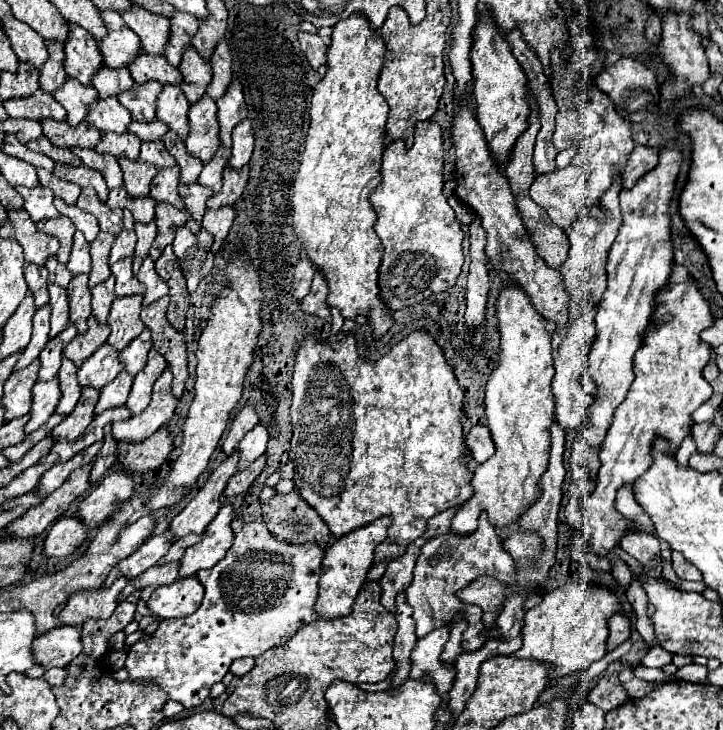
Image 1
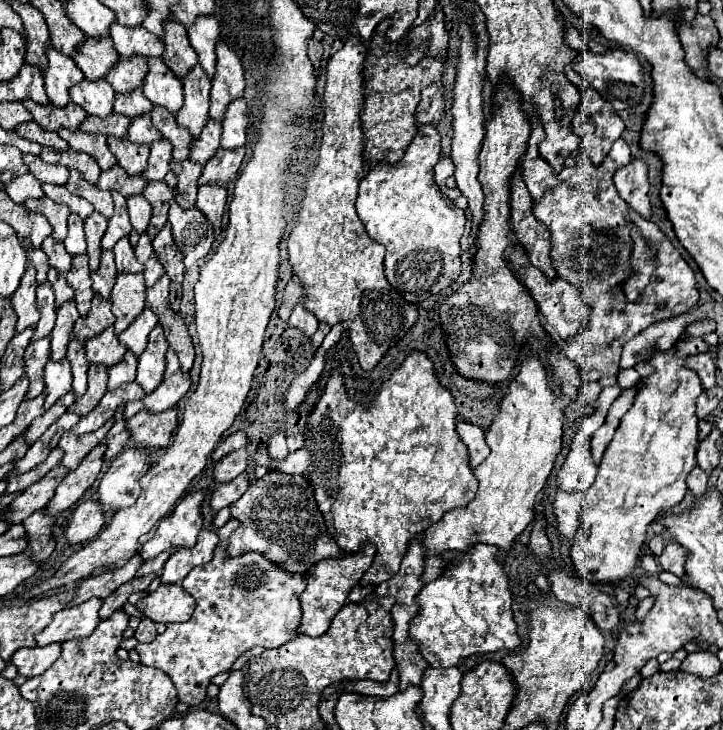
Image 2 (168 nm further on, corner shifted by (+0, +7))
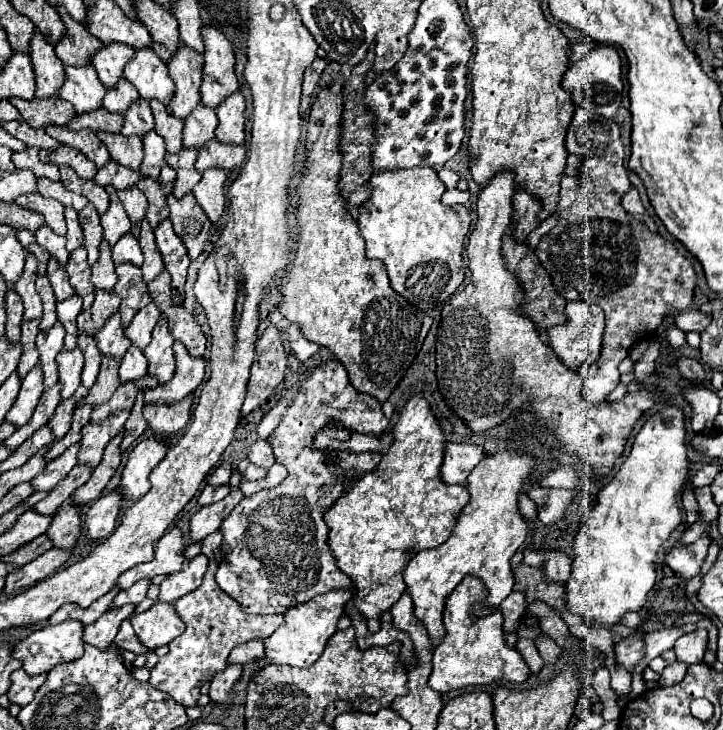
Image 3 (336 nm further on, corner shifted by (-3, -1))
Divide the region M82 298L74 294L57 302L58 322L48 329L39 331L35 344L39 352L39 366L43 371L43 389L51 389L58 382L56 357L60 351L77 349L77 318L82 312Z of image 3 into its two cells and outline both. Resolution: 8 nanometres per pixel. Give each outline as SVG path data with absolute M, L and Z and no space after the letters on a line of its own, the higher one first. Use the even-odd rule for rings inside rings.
M77 294L64 301L57 302L58 322L65 329L63 350L74 351L74 349L77 349L77 338L79 335L77 318L83 310L82 304L82 298Z
M56 322L48 331L39 331L35 344L39 352L39 366L43 371L43 389L51 389L58 382L56 357L63 351L65 329Z

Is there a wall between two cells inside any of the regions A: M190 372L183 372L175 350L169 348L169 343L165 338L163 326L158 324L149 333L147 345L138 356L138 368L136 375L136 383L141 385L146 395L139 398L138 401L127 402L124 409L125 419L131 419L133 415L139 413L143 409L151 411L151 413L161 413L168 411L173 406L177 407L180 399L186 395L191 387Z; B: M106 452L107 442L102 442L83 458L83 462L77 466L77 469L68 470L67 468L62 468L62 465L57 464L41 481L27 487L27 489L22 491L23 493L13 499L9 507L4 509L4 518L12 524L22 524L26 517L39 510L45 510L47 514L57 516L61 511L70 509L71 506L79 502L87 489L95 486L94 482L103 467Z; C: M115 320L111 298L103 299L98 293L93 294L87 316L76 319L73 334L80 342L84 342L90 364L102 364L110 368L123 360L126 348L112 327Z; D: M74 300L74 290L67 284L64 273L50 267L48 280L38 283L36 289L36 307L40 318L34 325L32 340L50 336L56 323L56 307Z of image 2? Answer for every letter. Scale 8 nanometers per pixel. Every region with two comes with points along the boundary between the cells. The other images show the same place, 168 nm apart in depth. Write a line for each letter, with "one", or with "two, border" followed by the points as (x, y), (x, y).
A: two, border (169, 348), (165, 353), (165, 368), (161, 381), (151, 392), (146, 394)
B: two, border (70, 470), (60, 481), (44, 509)
C: two, border (111, 326), (106, 326), (84, 342)
D: two, border (48, 279), (53, 293), (56, 306)

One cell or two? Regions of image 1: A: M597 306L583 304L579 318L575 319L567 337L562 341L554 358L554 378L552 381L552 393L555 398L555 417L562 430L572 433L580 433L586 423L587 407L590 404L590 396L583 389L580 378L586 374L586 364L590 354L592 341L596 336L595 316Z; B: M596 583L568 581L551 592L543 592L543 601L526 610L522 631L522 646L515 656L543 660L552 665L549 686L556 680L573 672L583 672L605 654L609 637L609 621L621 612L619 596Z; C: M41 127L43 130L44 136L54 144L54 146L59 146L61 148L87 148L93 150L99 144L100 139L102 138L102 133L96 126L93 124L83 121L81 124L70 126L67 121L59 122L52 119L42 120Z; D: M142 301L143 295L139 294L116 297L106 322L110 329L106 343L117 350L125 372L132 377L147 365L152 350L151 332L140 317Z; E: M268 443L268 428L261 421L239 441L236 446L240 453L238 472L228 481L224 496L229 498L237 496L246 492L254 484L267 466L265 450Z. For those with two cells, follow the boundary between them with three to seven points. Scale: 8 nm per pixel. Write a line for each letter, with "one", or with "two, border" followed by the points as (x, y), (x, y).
A: one
B: one
C: one
D: two, border (145, 329), (131, 341), (117, 352)
E: two, border (264, 453), (251, 463), (238, 471)

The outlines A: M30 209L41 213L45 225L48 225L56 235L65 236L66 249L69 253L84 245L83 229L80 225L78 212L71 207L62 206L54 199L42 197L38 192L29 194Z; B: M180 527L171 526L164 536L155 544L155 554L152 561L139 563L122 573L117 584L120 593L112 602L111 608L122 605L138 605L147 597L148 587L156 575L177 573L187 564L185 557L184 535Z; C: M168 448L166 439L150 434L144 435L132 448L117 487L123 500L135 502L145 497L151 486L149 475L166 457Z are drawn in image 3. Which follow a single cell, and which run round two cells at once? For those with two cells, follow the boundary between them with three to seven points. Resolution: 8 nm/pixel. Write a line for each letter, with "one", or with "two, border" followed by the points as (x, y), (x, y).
A: two, border (65, 207), (63, 211), (66, 226), (65, 235)
B: two, border (151, 579), (147, 577), (141, 578), (129, 587), (120, 590)
C: one

